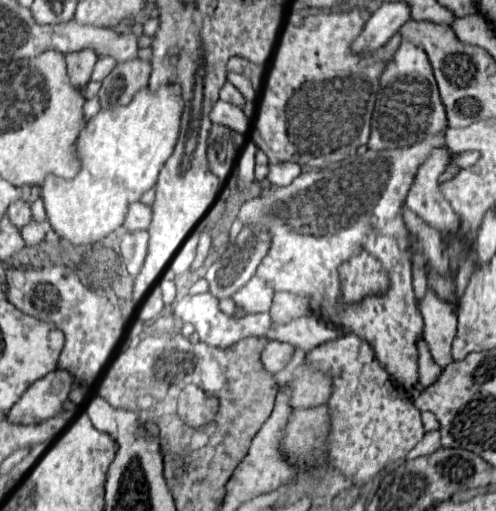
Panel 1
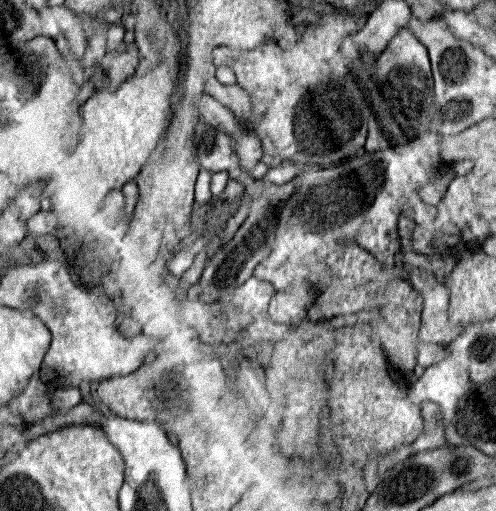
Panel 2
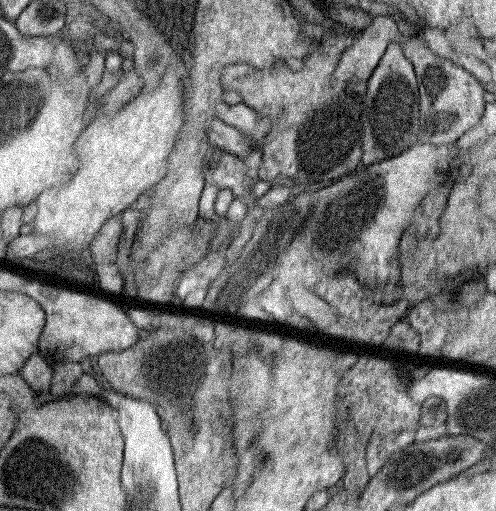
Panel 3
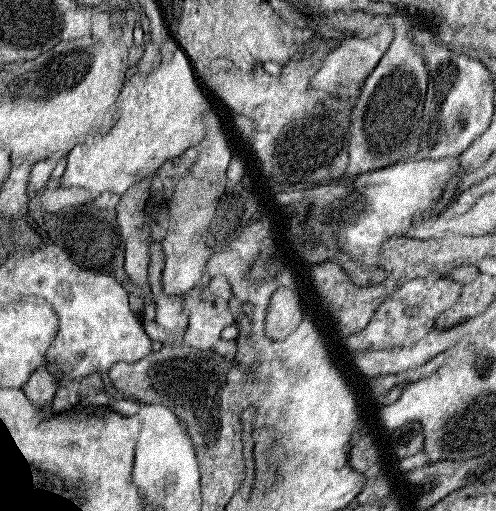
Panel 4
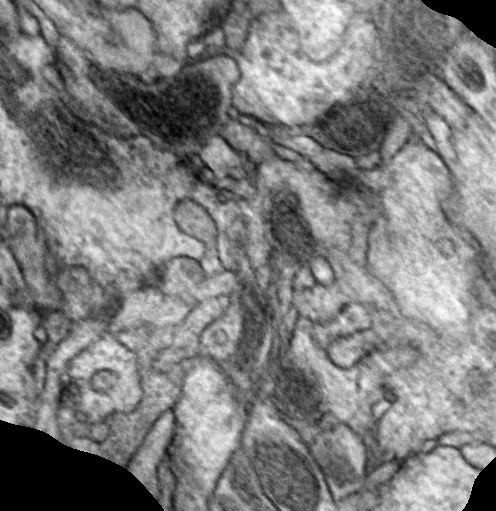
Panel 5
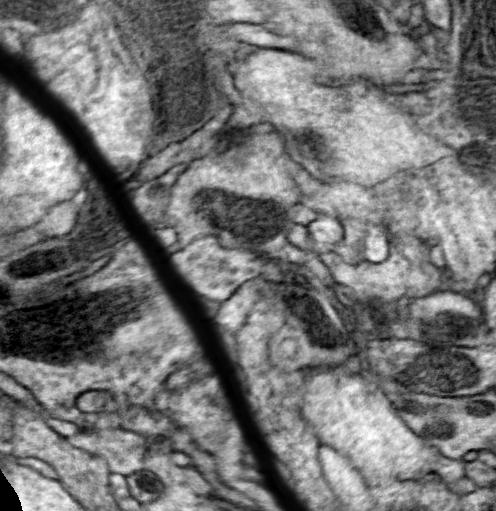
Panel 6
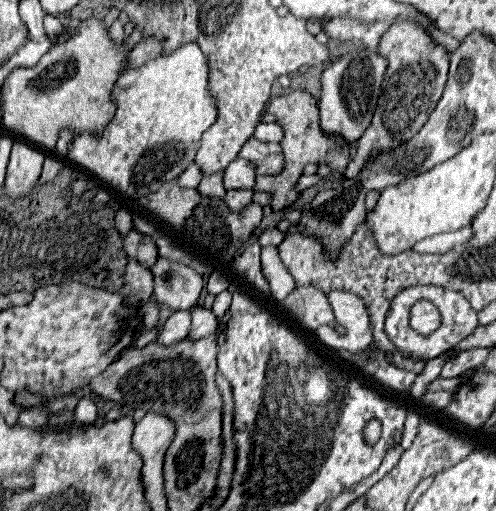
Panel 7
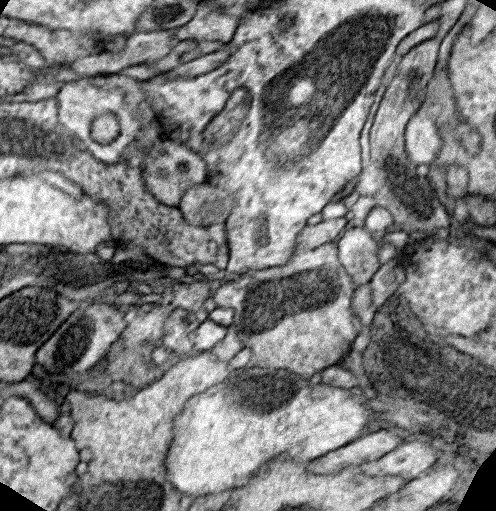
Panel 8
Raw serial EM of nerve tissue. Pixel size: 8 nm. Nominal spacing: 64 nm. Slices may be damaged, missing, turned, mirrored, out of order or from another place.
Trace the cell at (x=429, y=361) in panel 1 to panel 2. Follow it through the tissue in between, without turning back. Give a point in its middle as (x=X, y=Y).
(x=429, y=354)

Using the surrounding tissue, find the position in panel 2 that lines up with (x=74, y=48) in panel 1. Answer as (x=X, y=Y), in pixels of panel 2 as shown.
(x=63, y=35)

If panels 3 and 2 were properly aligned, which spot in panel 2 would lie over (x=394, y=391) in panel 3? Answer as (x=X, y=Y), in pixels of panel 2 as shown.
(x=390, y=399)

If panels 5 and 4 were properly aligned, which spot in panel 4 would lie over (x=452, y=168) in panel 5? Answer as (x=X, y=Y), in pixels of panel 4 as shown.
(x=76, y=137)

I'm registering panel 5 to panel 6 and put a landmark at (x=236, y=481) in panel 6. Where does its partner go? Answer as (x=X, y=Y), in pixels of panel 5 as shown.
(x=52, y=369)

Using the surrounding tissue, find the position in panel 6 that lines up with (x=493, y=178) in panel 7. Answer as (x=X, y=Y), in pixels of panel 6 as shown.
(x=408, y=477)

